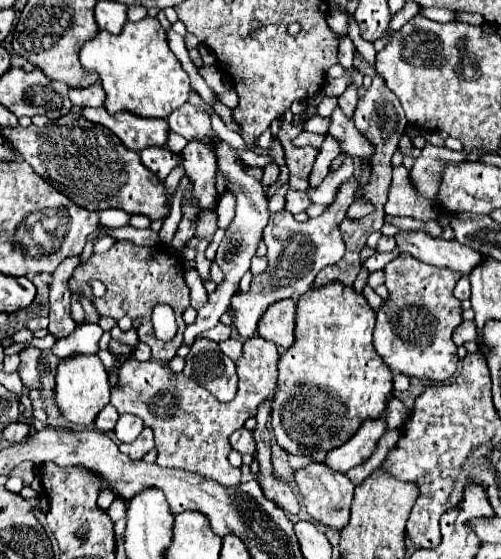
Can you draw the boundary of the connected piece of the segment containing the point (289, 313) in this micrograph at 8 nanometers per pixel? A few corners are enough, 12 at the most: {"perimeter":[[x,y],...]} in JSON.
{"perimeter":[[294,299],[268,305],[258,335],[282,349],[294,343]]}

